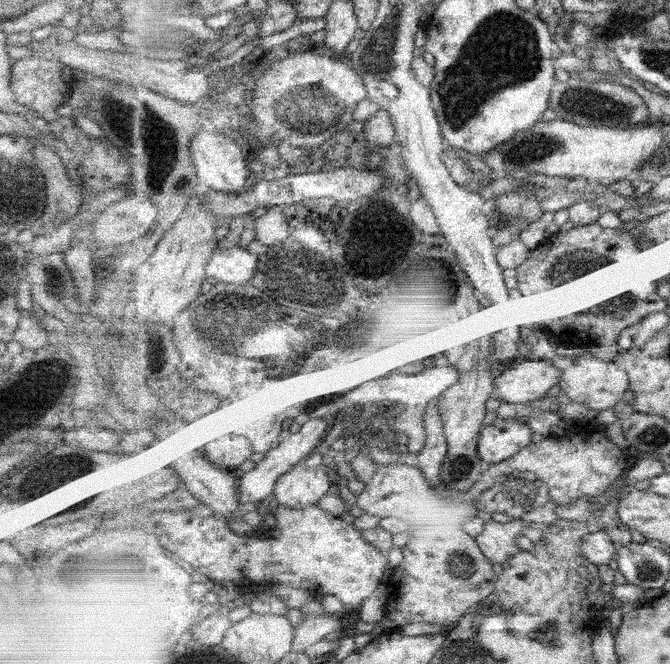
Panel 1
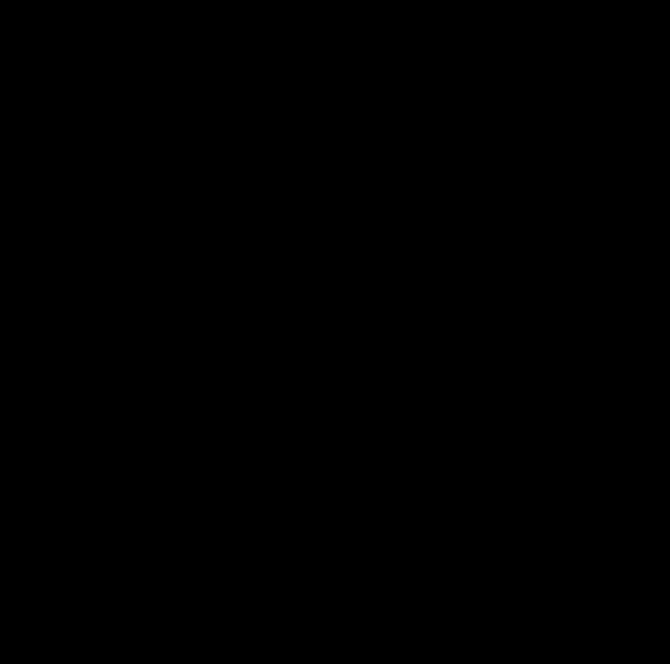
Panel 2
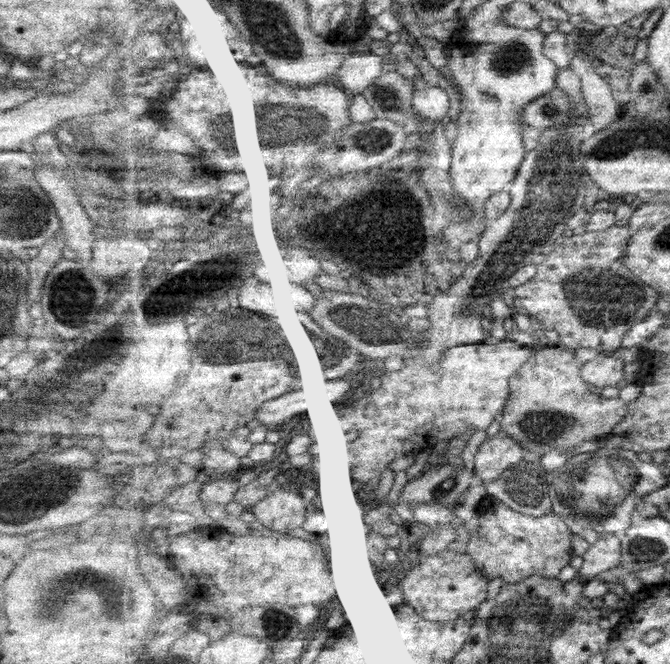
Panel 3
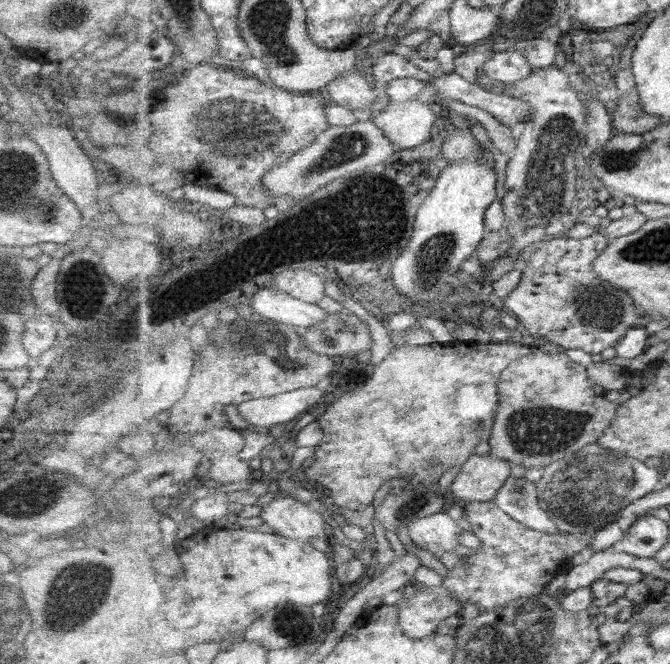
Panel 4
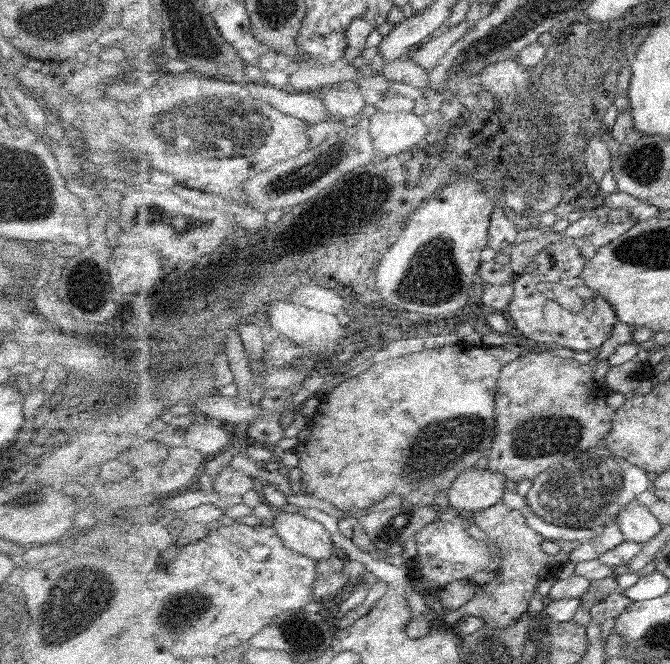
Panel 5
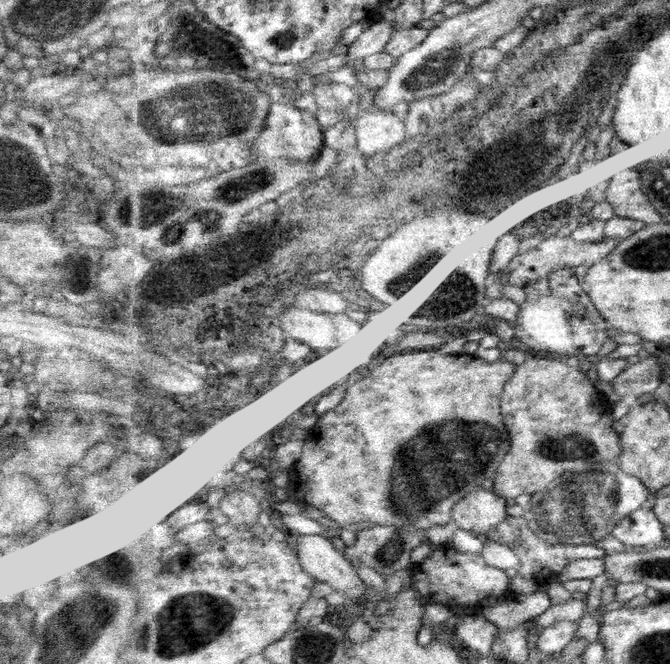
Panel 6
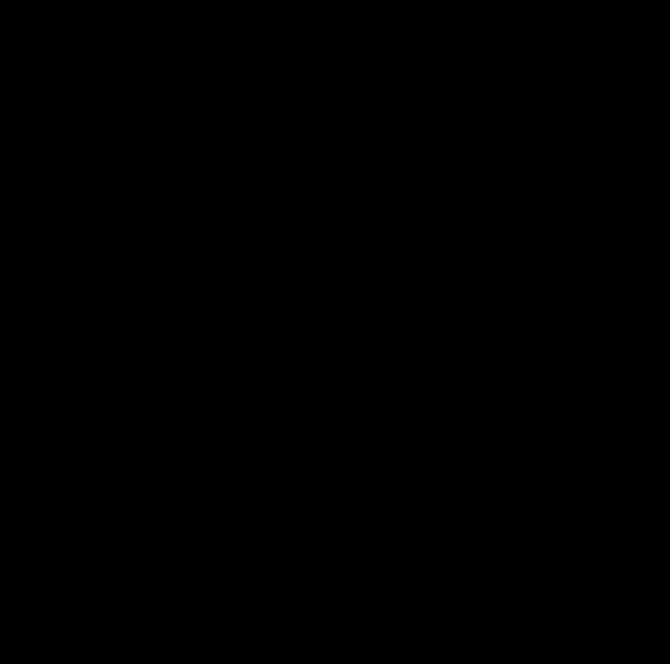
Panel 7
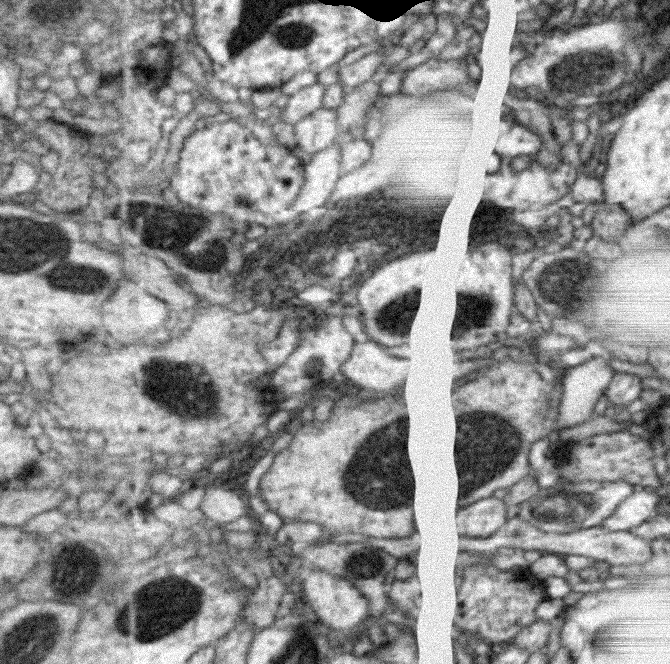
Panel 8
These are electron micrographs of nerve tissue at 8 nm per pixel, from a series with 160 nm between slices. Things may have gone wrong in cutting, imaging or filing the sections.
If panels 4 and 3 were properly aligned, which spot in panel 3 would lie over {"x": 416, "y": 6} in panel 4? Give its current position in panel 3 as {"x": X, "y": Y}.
{"x": 426, "y": 2}

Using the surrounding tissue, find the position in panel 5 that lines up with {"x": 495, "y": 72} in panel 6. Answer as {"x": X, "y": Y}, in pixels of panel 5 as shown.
{"x": 503, "y": 85}

